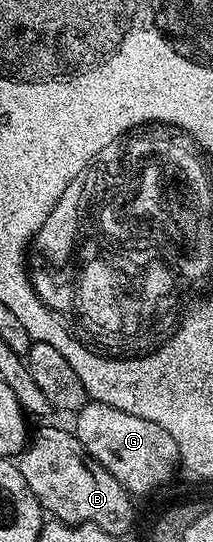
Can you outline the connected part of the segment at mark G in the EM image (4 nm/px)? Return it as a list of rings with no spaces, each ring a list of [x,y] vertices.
[[[89,400],[75,413],[74,421],[76,438],[84,450],[99,465],[106,467],[106,471],[110,471],[110,475],[122,483],[127,493],[148,493],[166,484],[180,465],[180,452],[178,443],[174,443],[174,435],[170,435],[170,431],[162,431],[158,423],[150,423],[150,419],[118,411],[118,407],[110,407],[110,403]]]

